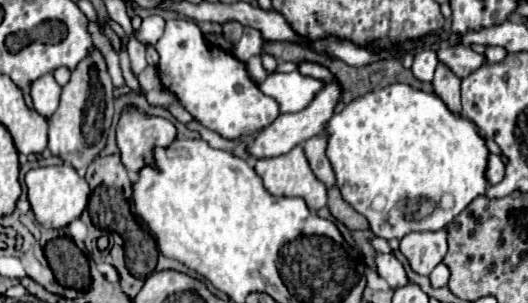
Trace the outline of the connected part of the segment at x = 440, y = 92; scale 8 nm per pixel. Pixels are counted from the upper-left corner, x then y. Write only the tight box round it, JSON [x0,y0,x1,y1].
[432,64,462,114]

